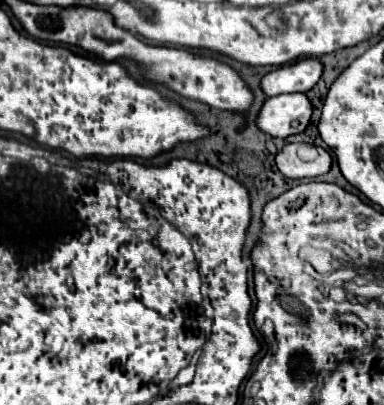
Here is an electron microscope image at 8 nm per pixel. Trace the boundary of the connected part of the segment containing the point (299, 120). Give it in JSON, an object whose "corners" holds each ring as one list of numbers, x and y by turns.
{"corners":[[280,94,264,102,258,128,274,138,288,138,306,130,312,118,312,104,306,94]]}

